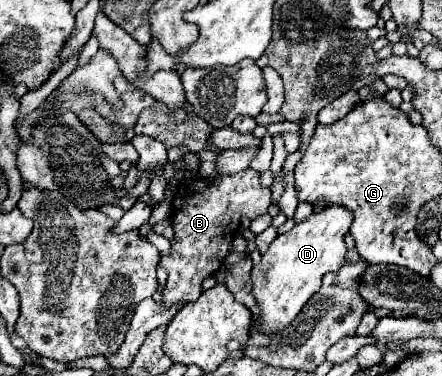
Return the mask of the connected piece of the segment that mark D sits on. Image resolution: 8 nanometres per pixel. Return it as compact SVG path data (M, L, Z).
M326 205L324 211L312 213L304 221L296 223L288 233L278 235L272 241L270 249L262 255L262 261L258 265L254 265L254 269L252 269L252 283L254 283L252 293L260 305L260 311L262 311L262 315L258 319L262 333L274 335L280 329L284 329L286 325L290 325L296 319L296 315L300 313L300 309L306 305L306 301L320 289L322 277L332 269L338 271L346 263L346 251L348 249L344 243L344 235L348 233L352 221L354 221L354 217L348 209L344 209L340 205Z

